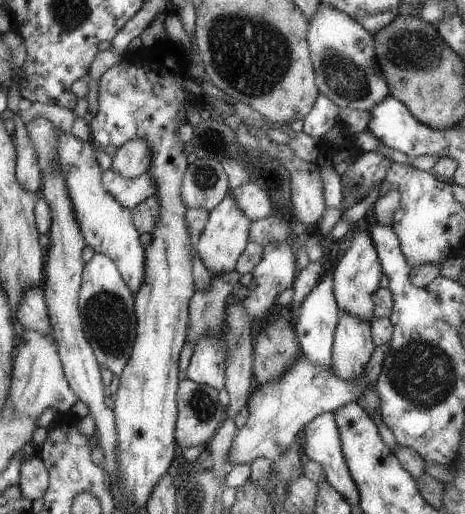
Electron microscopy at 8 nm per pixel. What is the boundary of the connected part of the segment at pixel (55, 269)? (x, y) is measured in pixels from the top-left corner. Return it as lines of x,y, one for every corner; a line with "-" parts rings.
36,117
25,123
28,137
34,148
39,168
41,169
41,189
38,197
47,200
51,208
51,227
47,231
49,245
46,247
47,265
44,266
43,295
47,308
47,315
51,322
51,335
58,347
58,354
63,361
64,375
75,392
78,400
86,403
89,414
95,425
97,445
102,451
100,467
113,478
117,475
115,458
115,421
113,411
106,407
102,394
101,367
94,357
90,344
85,340
79,311
77,308
77,295
81,284
81,271
85,264
81,257
85,246
84,236
79,230
75,220
70,198
65,188
63,175
59,172
57,164
56,128
46,118

